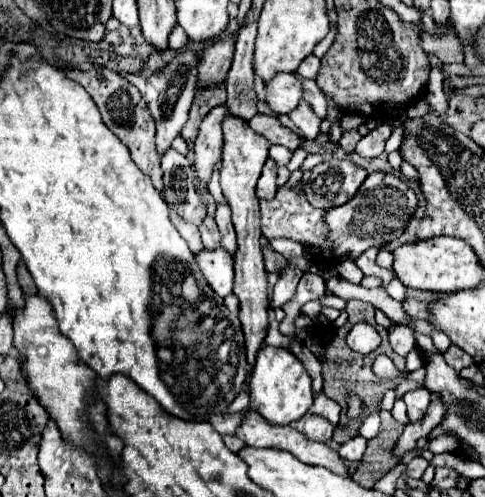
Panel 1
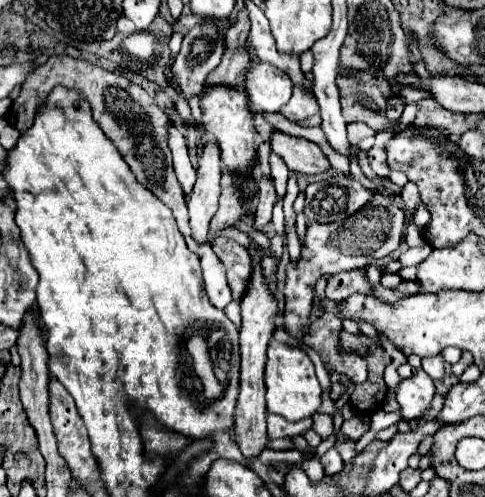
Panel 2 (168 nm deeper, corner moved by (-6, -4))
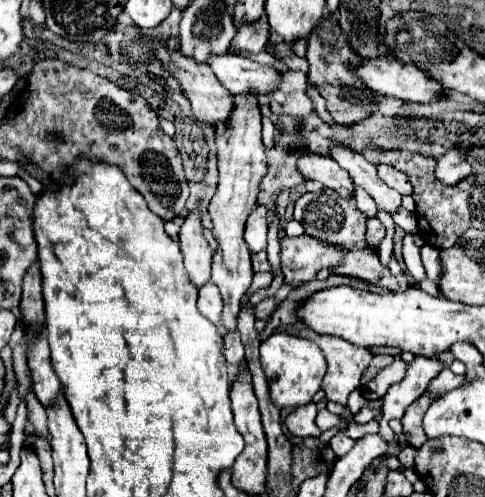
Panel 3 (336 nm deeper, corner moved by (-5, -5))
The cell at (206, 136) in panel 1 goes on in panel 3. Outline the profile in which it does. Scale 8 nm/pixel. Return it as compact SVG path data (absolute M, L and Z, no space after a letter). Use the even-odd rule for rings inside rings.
M195 204L195 208L185 216L185 222L179 232L179 244L185 258L187 276L191 278L191 282L195 282L195 286L201 288L203 282L209 280L209 274L211 274L213 250L203 236L199 204Z

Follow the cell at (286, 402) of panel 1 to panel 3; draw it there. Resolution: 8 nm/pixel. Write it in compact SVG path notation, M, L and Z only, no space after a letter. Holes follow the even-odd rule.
M275 332L261 342L261 366L269 382L271 402L279 408L297 408L309 404L321 388L327 362L315 342L291 336L287 332Z

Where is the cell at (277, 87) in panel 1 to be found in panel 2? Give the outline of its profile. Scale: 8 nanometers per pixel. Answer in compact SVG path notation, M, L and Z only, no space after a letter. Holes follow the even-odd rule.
M254 63L248 67L238 85L248 101L266 113L278 113L292 97L292 81L286 73L268 63Z

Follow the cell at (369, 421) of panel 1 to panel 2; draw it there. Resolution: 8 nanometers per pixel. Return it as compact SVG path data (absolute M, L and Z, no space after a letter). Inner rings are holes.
M332 447L328 453L324 453L324 455L320 457L320 463L322 463L326 475L334 475L334 473L338 473L338 471L344 467L344 461L340 459L336 447Z

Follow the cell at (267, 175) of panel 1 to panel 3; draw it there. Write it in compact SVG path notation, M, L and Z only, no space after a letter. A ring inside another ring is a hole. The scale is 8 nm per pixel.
M257 206L247 218L245 226L245 242L251 252L259 252L267 248L267 206Z

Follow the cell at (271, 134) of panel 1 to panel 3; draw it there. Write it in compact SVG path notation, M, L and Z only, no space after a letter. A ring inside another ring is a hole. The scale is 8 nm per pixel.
M303 152L297 160L297 170L305 180L317 180L325 188L337 190L341 196L353 196L353 182L349 174L339 168L339 164L331 156Z

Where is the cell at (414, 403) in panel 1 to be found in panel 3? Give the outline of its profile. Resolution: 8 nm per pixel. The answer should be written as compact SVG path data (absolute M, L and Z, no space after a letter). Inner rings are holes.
M415 358L413 364L407 366L407 376L393 384L383 396L383 416L379 421L379 435L391 442L395 433L389 427L389 420L403 418L409 404L413 404L425 390L427 384L441 372L441 362L437 358Z

